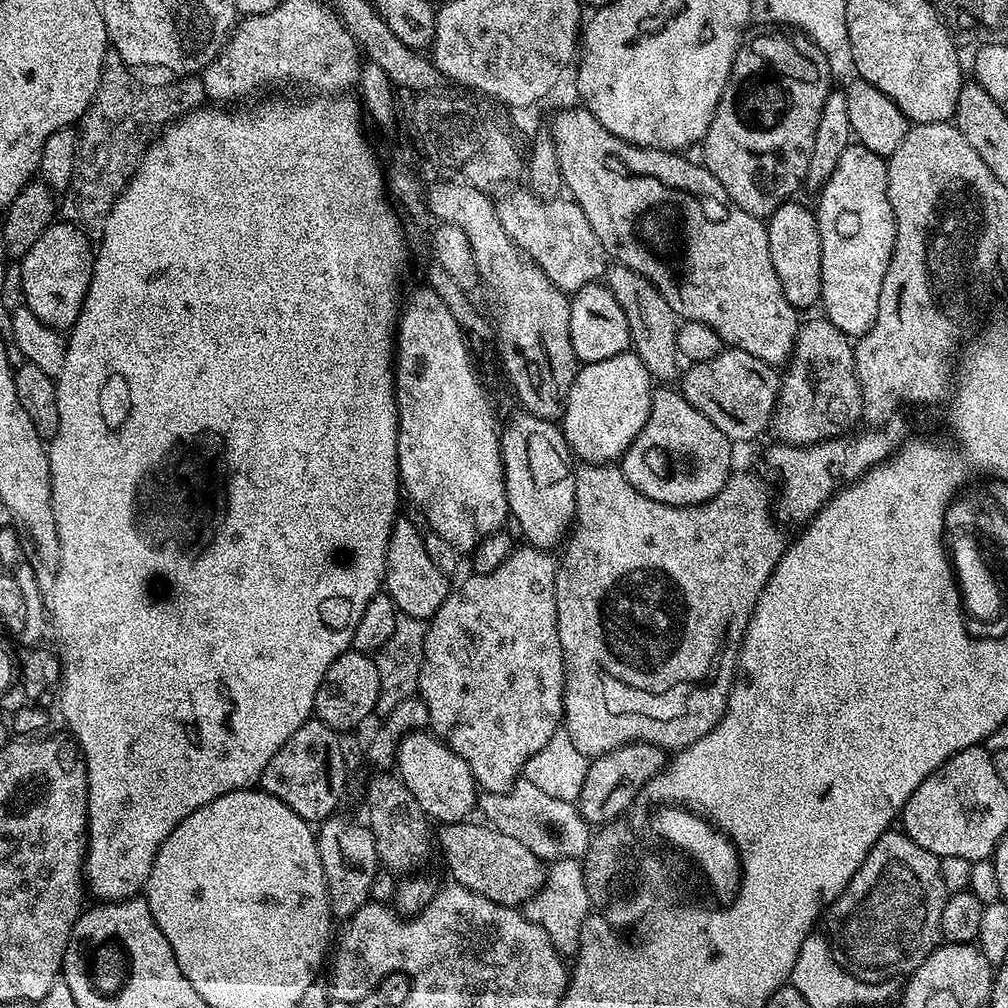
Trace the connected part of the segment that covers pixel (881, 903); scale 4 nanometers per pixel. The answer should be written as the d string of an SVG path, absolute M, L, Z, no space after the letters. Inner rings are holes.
M900 830L884 832L858 866L854 878L848 880L846 890L830 905L826 913L828 932L826 939L838 966L867 984L880 984L883 980L896 980L915 972L931 952L936 951L942 937L942 906L950 893L944 888L941 857L922 850L918 842Z

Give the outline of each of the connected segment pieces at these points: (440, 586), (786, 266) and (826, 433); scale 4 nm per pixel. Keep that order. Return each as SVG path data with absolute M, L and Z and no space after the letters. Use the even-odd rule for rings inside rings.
M397 518L392 527L392 537L386 550L384 583L392 601L396 603L397 613L429 621L440 609L450 591L449 577L430 560L424 549L424 536L405 518Z
M785 202L779 204L767 217L766 227L770 242L770 262L774 262L774 274L782 282L782 294L790 306L797 310L812 308L821 303L822 290L822 242L816 225L816 213L804 204Z
M819 318L820 320L812 320L809 322L801 323L800 332L796 336L796 345L792 348L792 355L783 369L780 376L780 397L776 400L776 410L772 414L772 422L770 425L771 435L776 435L775 439L781 444L793 444L793 445L809 445L822 443L824 440L831 440L833 437L843 437L849 430L855 429L857 425L861 423L864 415L864 403L862 402L862 390L860 389L860 383L856 377L856 354L854 351L854 344L849 337L844 333L839 332L837 328L831 324L826 318Z

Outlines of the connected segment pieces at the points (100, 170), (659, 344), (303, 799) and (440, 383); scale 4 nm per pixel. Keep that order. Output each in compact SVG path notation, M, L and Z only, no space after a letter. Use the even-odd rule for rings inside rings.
M109 50L104 56L102 74L98 82L98 90L92 99L92 105L84 111L78 121L78 139L76 142L76 161L72 184L62 193L58 204L58 212L67 223L81 228L85 236L99 238L104 235L106 218L112 209L112 203L124 193L124 187L131 180L139 167L140 158L147 151L151 138L165 126L177 121L187 112L193 112L205 103L201 77L196 74L184 74L177 84L168 84L165 88L147 88L142 81L136 80L137 73L125 64L119 54Z
M609 263L606 284L626 314L632 339L631 351L635 352L642 366L646 366L653 381L675 381L682 372L682 357L678 350L678 317L670 302L666 302L666 298L662 298L660 291L649 280L642 278L642 274L630 270L630 266Z
M309 718L302 726L298 726L298 730L294 730L294 734L290 734L290 738L286 738L282 750L278 750L278 754L274 754L270 762L266 762L266 770L260 775L259 787L274 798L286 802L286 806L290 806L290 810L294 810L294 814L298 814L303 820L327 820L339 809L336 807L344 796L344 783L348 780L348 764L344 761L344 748L339 739L341 737L335 728L326 726L318 719Z
M427 286L416 288L412 293L407 293L402 304L402 311L398 316L398 327L394 337L394 383L396 386L396 417L398 418L398 466L400 467L400 483L413 505L421 508L428 519L428 527L433 533L441 535L450 546L456 548L460 554L471 553L472 549L484 540L492 532L501 531L504 523L509 523L508 499L506 498L506 486L504 485L504 459L500 453L500 432L498 424L496 428L496 416L492 413L492 404L472 369L472 360L468 357L469 345L466 343L464 331L460 329L460 323L446 310L446 302L434 294L434 290Z

